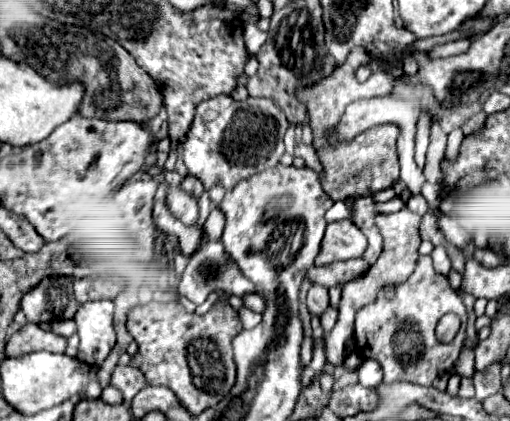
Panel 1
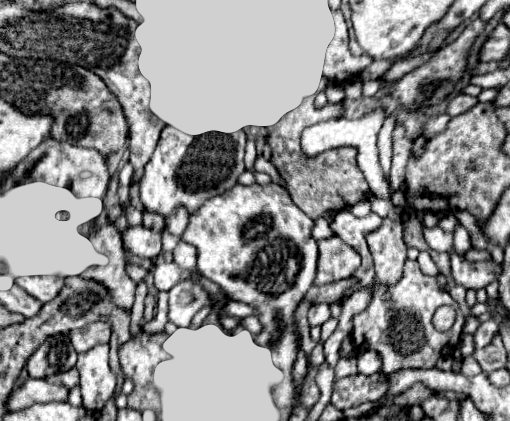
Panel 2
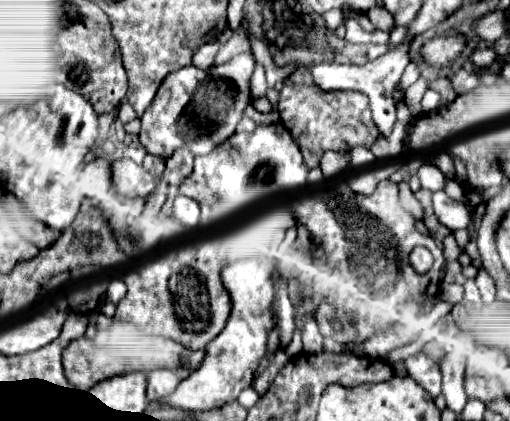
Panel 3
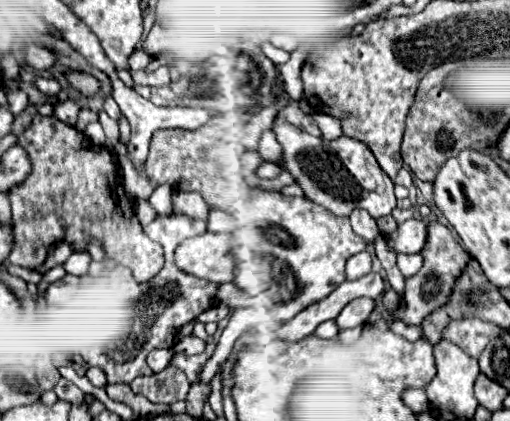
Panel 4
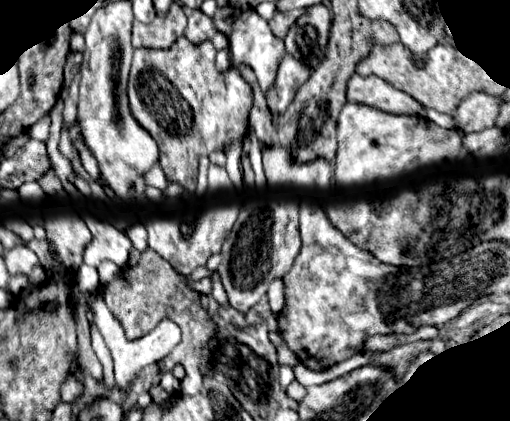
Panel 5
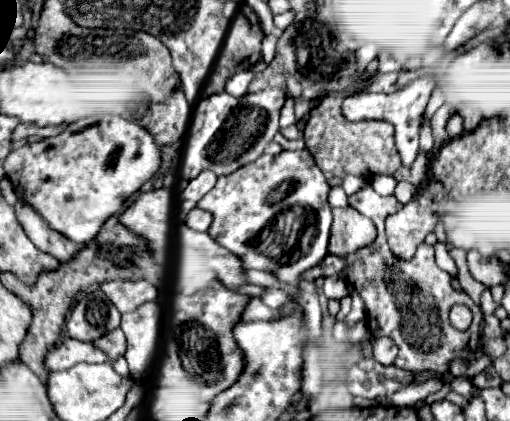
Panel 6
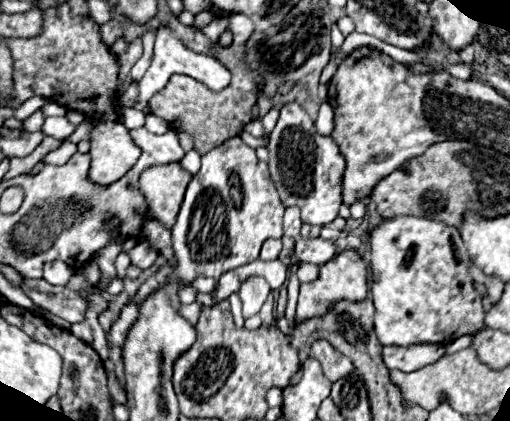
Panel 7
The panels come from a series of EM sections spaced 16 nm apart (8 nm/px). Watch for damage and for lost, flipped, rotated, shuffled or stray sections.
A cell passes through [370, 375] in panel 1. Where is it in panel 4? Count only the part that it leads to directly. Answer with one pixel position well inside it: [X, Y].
[158, 359]

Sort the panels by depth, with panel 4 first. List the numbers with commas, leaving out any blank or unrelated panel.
4, 3, 6, 7, 5, 2, 1

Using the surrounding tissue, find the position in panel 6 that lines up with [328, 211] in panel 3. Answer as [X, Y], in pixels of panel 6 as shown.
[377, 279]

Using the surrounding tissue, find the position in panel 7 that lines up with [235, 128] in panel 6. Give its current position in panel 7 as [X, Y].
[302, 160]

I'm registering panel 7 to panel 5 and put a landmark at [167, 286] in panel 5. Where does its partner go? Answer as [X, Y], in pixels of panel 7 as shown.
[217, 122]

